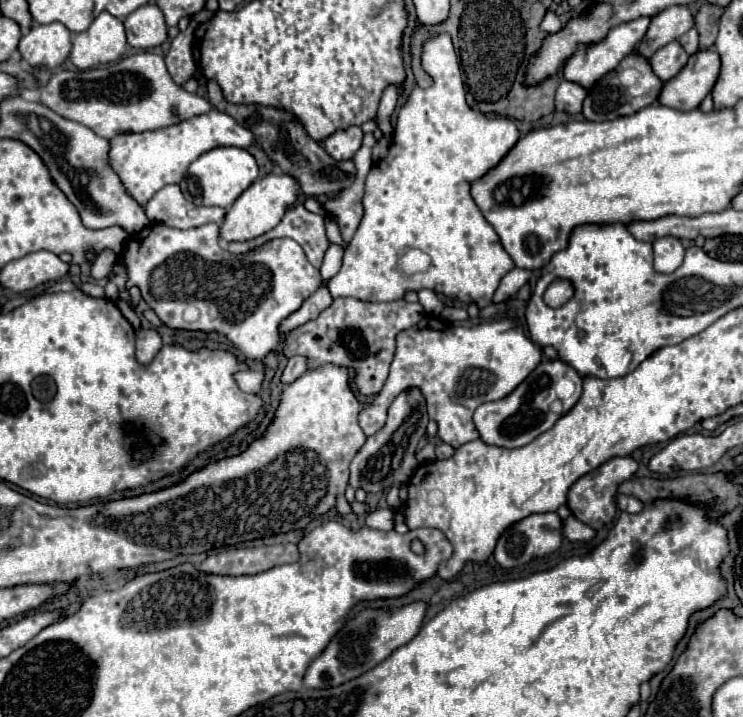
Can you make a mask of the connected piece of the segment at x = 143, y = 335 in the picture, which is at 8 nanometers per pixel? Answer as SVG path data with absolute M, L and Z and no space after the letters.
M138 329L136 331L136 355L140 363L148 363L162 347L162 339L158 335L158 331L152 329Z

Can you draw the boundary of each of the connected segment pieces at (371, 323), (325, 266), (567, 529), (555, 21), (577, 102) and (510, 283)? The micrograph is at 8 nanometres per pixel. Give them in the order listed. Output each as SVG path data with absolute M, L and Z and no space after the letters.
M352 297L334 299L334 303L320 313L318 319L296 327L284 339L284 355L304 355L310 367L320 367L324 363L344 365L356 369L356 385L362 395L376 395L386 377L388 367L394 357L396 335L402 329L414 327L424 317L420 303L406 303L404 299L390 303L370 303Z
M330 245L328 247L326 257L324 257L324 263L320 267L324 279L330 279L330 277L334 277L338 273L338 269L342 265L342 253L344 253L344 249L340 245Z
M570 515L566 521L564 521L564 535L570 539L570 541L588 541L594 537L594 529L588 527L586 523L578 521L574 515Z
M548 11L544 21L542 21L542 25L540 25L540 29L544 29L546 33L558 33L562 29L562 23L560 23L560 19L554 13Z
M562 79L558 89L556 89L556 111L580 113L582 111L582 101L584 101L586 93L588 91L582 89L582 85Z
M514 267L512 271L508 271L508 273L502 277L502 281L500 281L500 285L498 285L498 289L496 289L494 297L492 297L492 303L502 303L502 301L506 301L508 297L516 295L516 291L518 291L528 279L530 279L530 271L520 269L520 267Z

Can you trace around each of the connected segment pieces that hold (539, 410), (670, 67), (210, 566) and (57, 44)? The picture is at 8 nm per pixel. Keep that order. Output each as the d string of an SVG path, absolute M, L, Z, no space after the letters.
M554 359L554 361L544 361L540 363L510 395L506 395L504 399L498 401L490 401L490 403L482 403L476 411L474 411L474 425L476 431L480 435L480 439L486 445L496 445L496 447L506 447L506 449L516 449L516 447L524 447L530 441L534 441L538 435L542 435L544 431L548 431L560 415L554 415L548 411L548 405L556 399L554 393L554 385L556 381L560 381L562 377L568 377L576 383L576 395L582 393L582 379L578 377L578 373L574 369L568 369L566 363Z
M672 41L668 45L664 45L662 49L658 49L652 57L650 57L650 65L654 69L654 73L662 79L662 81L670 81L672 77L676 77L682 67L688 63L688 53L682 49L680 41Z
M282 543L282 545L262 545L246 549L228 549L206 557L200 569L204 573L216 573L216 575L256 575L276 565L294 561L298 561L298 547L294 543Z
M54 21L48 25L34 25L20 39L20 53L32 67L56 69L70 53L70 31Z

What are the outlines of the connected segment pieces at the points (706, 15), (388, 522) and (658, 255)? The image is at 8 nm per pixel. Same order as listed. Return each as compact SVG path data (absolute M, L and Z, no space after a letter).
M704 3L696 13L696 29L700 31L700 49L710 49L718 35L718 21L724 9L718 5Z
M374 509L366 513L366 525L382 531L390 531L394 527L392 523L392 511L390 509Z
M662 237L654 243L654 269L658 273L672 273L682 265L684 259L684 247L678 237Z

